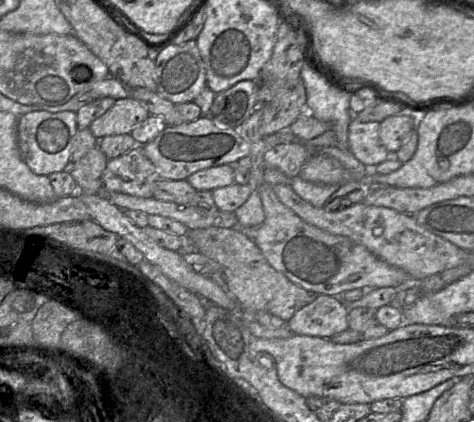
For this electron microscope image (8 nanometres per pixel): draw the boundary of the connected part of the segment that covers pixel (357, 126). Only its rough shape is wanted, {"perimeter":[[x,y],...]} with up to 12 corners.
{"perimeter":[[353,116],[350,152],[370,169],[392,156],[380,141],[380,123]]}

